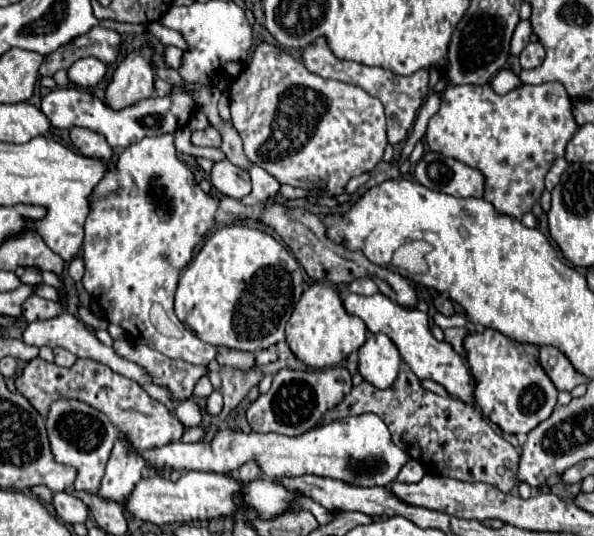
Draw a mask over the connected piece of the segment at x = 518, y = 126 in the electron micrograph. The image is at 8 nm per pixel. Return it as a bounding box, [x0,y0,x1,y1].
[427,82,577,220]

